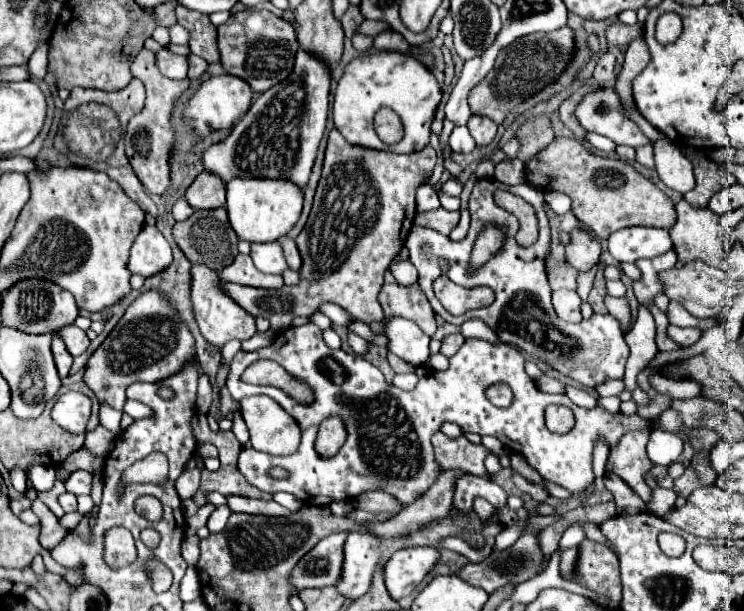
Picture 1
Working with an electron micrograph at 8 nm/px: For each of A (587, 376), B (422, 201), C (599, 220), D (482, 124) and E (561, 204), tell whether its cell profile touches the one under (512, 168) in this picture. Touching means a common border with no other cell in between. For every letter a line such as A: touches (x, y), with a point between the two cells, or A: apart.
A: touches (507, 184)
B: apart
C: touches (524, 173)
D: apart
E: apart

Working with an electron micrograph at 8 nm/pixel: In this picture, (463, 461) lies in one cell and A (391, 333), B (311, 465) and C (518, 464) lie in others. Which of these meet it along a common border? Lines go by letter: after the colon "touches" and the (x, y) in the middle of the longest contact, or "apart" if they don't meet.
A: apart
B: touches (434, 452)
C: apart

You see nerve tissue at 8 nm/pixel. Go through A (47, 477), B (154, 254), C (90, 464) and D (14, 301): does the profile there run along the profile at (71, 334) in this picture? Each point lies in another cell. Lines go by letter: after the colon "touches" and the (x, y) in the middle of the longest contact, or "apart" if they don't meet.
A: apart
B: apart
C: apart
D: touches (65, 326)

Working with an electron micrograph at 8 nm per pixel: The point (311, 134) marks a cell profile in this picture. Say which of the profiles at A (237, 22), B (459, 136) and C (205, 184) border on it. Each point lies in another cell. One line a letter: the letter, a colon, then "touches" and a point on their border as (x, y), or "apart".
A: touches (286, 77)
B: apart
C: touches (215, 175)

